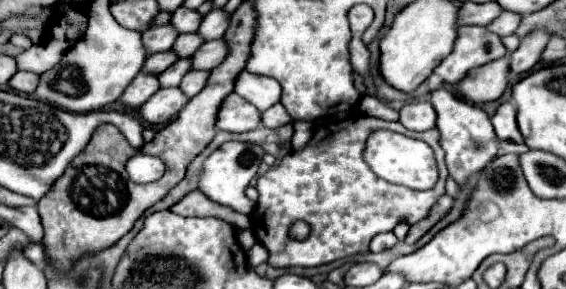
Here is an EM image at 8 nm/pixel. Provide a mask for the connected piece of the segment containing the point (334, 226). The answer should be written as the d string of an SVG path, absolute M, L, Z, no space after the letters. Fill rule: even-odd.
M364 114L350 116L342 122L328 122L326 126L318 126L312 140L306 144L304 150L284 156L282 162L276 168L270 168L264 176L258 178L256 190L260 192L260 198L258 198L258 204L256 204L254 212L250 214L250 218L252 218L252 230L258 238L258 242L262 242L266 246L268 254L270 254L268 264L276 266L276 268L328 264L328 262L334 262L334 260L340 260L340 258L346 258L346 256L352 256L352 254L358 254L358 252L366 252L368 246L370 246L370 240L376 234L390 232L400 222L406 222L406 224L412 226L412 224L424 220L430 214L432 206L438 202L438 198L442 194L446 194L448 170L446 170L446 162L444 162L444 150L442 150L438 140L440 140L440 134L438 134L436 128L426 130L426 132L410 132L400 122L386 122L386 120L380 120L380 118L364 116ZM374 130L394 130L394 132L406 134L410 138L424 140L436 154L436 162L438 162L438 170L440 170L438 184L432 190L418 192L418 190L410 190L410 188L404 188L404 186L390 184L390 182L378 178L376 174L372 174L372 170L364 162L364 148L366 148L366 138ZM296 220L306 220L312 228L310 236L304 242L288 238L288 228Z

